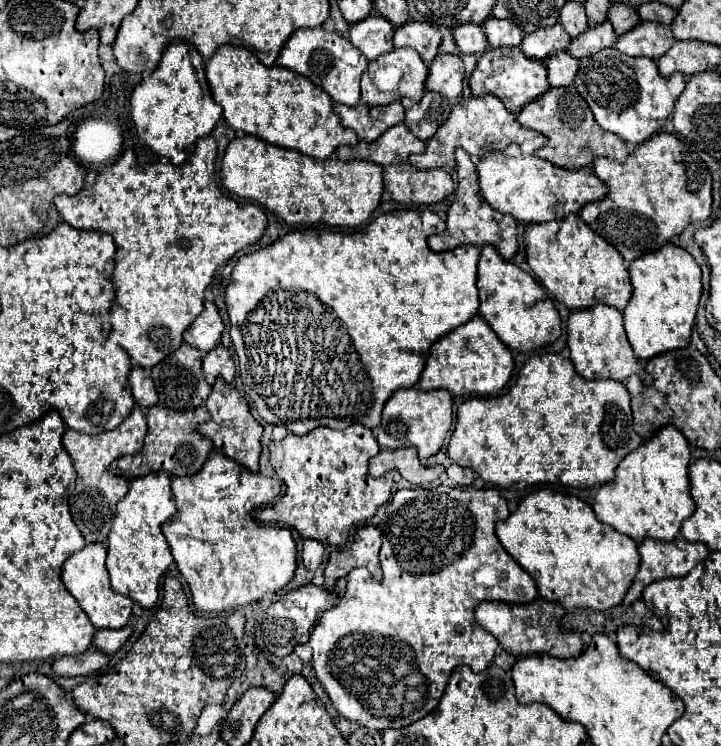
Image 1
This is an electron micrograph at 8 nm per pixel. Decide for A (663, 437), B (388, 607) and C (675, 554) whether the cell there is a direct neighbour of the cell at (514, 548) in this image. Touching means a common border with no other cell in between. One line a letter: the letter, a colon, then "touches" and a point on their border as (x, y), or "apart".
A: touches (611, 526)
B: touches (514, 558)
C: touches (636, 573)

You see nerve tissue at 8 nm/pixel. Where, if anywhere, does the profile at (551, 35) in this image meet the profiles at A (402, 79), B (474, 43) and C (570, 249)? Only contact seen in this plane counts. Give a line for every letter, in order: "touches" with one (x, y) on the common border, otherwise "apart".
A: apart
B: apart
C: apart

